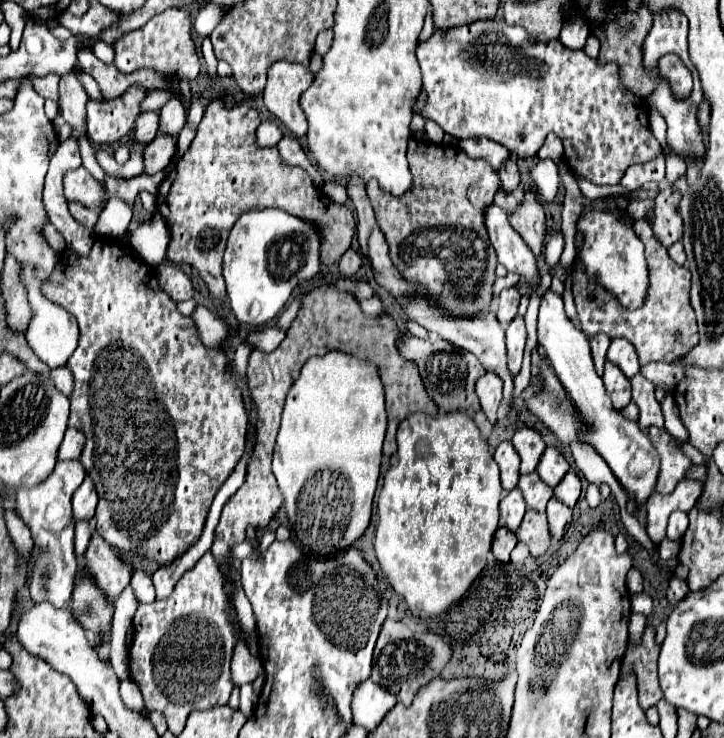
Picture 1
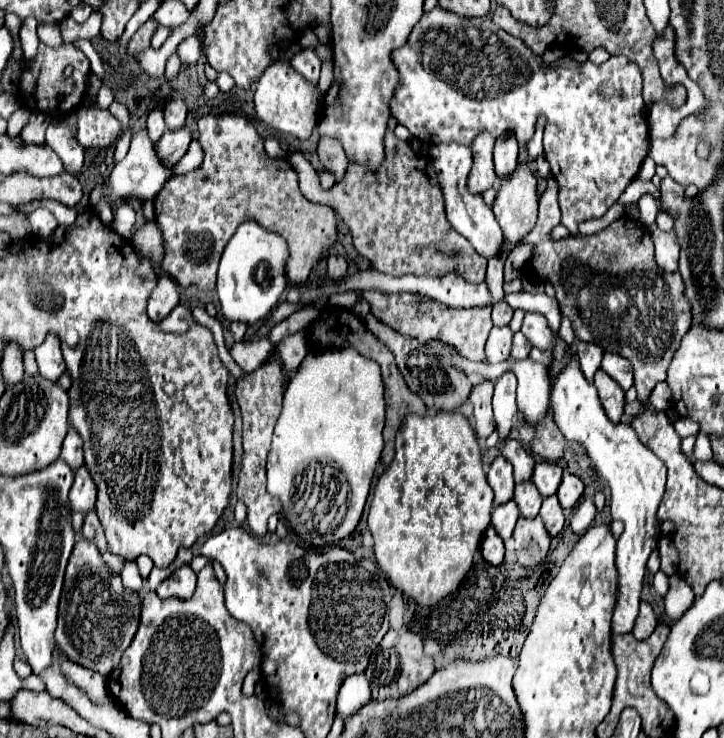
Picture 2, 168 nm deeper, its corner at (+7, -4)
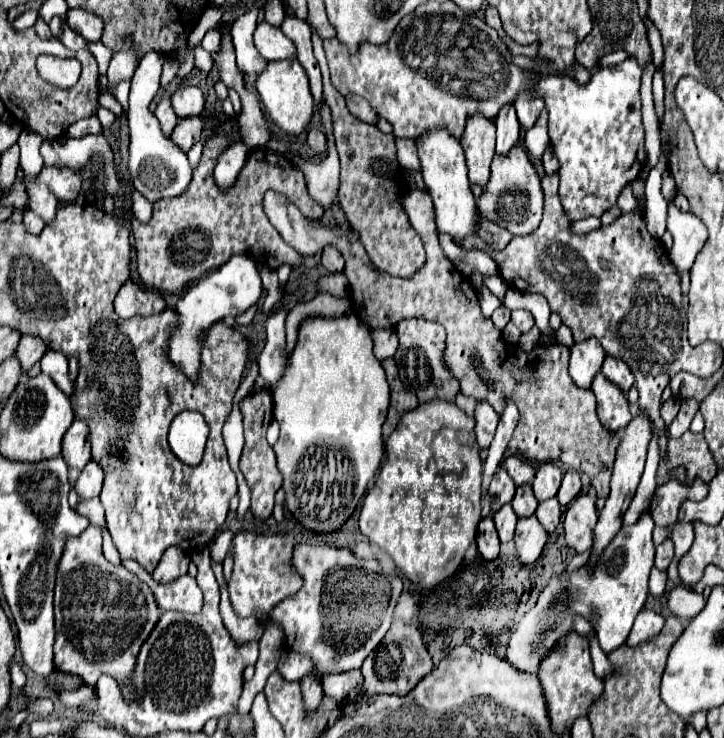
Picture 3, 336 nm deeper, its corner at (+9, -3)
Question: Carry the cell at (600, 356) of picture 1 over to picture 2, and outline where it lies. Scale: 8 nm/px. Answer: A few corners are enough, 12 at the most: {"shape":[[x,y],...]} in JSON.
{"shape":[[578,343],[576,355],[588,381],[594,379],[602,347]]}

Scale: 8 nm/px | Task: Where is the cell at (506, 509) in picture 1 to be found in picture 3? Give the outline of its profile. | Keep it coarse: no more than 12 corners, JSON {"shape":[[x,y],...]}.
{"shape":[[504,504],[494,514],[500,542],[514,538],[518,522],[512,506]]}

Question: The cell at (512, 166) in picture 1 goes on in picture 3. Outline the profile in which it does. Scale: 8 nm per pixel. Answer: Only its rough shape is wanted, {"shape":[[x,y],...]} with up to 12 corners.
{"shape":[[512,104],[496,116],[496,154],[518,142],[518,118]]}

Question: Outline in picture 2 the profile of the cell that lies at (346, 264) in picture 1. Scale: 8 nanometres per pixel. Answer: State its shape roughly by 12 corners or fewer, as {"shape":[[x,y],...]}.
{"shape":[[342,255],[328,257],[328,277],[342,281],[348,261]]}

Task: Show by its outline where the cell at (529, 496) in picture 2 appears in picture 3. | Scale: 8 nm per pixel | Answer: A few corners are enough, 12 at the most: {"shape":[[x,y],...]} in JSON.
{"shape":[[530,484],[516,488],[512,508],[518,518],[532,516],[538,500]]}

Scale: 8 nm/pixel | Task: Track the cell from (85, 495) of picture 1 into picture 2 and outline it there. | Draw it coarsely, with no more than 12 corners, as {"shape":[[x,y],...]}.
{"shape":[[80,467],[70,489],[72,511],[88,513],[96,503],[96,485]]}

